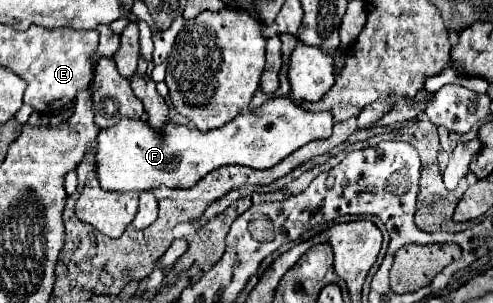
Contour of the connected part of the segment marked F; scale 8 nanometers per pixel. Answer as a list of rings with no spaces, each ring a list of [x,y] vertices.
[[[272,97],[254,111],[246,111],[228,125],[210,131],[190,129],[168,121],[164,129],[154,131],[148,121],[122,119],[110,129],[100,131],[96,145],[96,173],[106,191],[150,191],[156,187],[188,189],[206,173],[224,165],[244,165],[252,169],[270,169],[290,153],[314,139],[326,139],[332,133],[330,113],[310,113],[292,103],[290,97]]]

